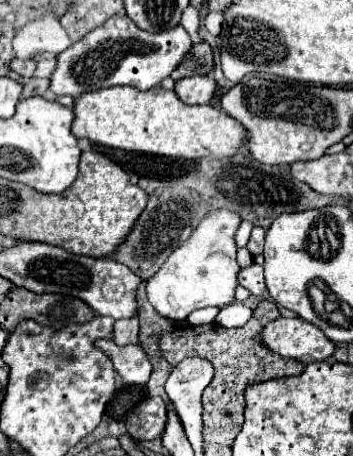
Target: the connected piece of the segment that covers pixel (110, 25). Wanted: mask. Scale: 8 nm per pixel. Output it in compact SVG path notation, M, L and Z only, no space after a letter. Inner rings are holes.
M113 16L105 24L87 32L73 46L57 56L57 66L51 74L49 94L69 94L79 98L85 92L111 88L117 84L133 86L137 90L149 90L167 78L175 66L183 60L183 54L191 48L191 38L181 24L171 30L151 34L141 30L127 16Z

